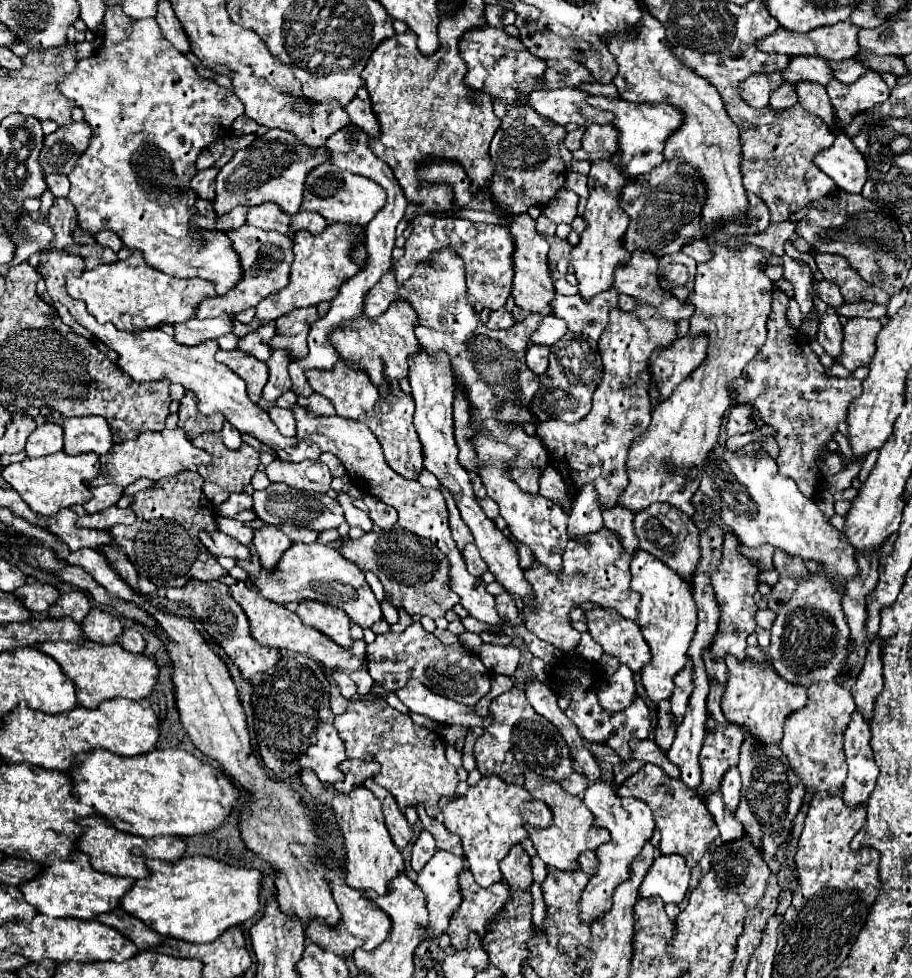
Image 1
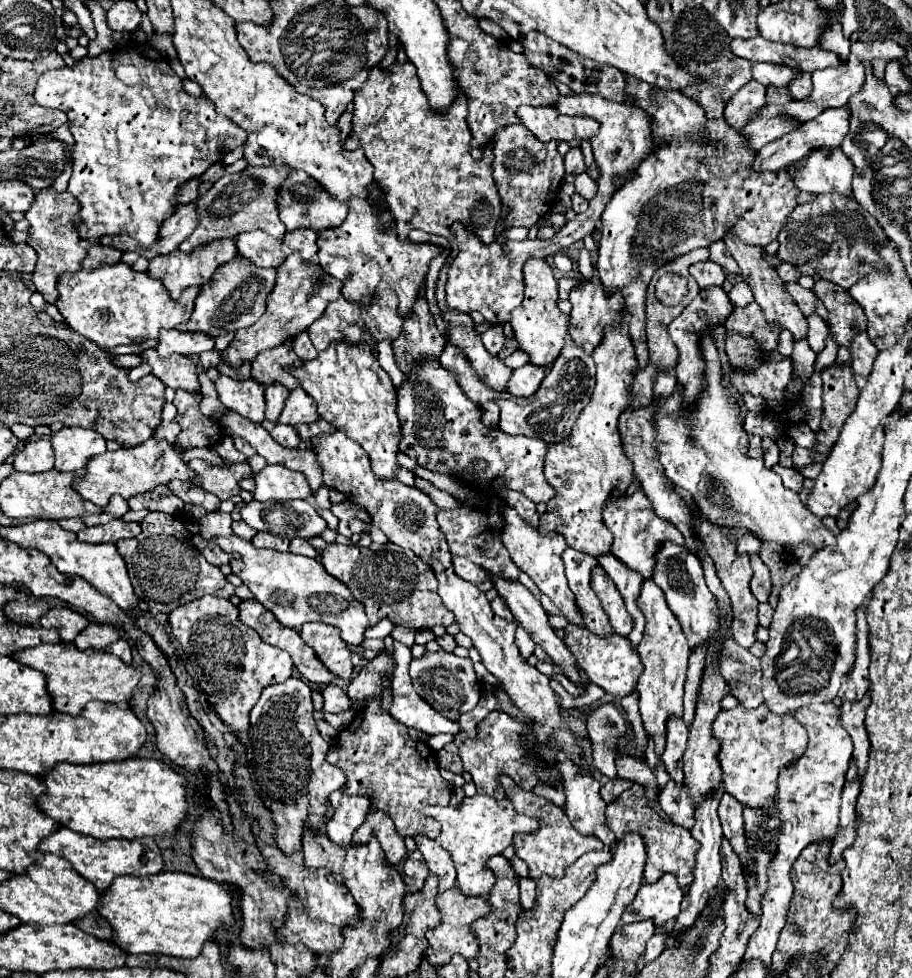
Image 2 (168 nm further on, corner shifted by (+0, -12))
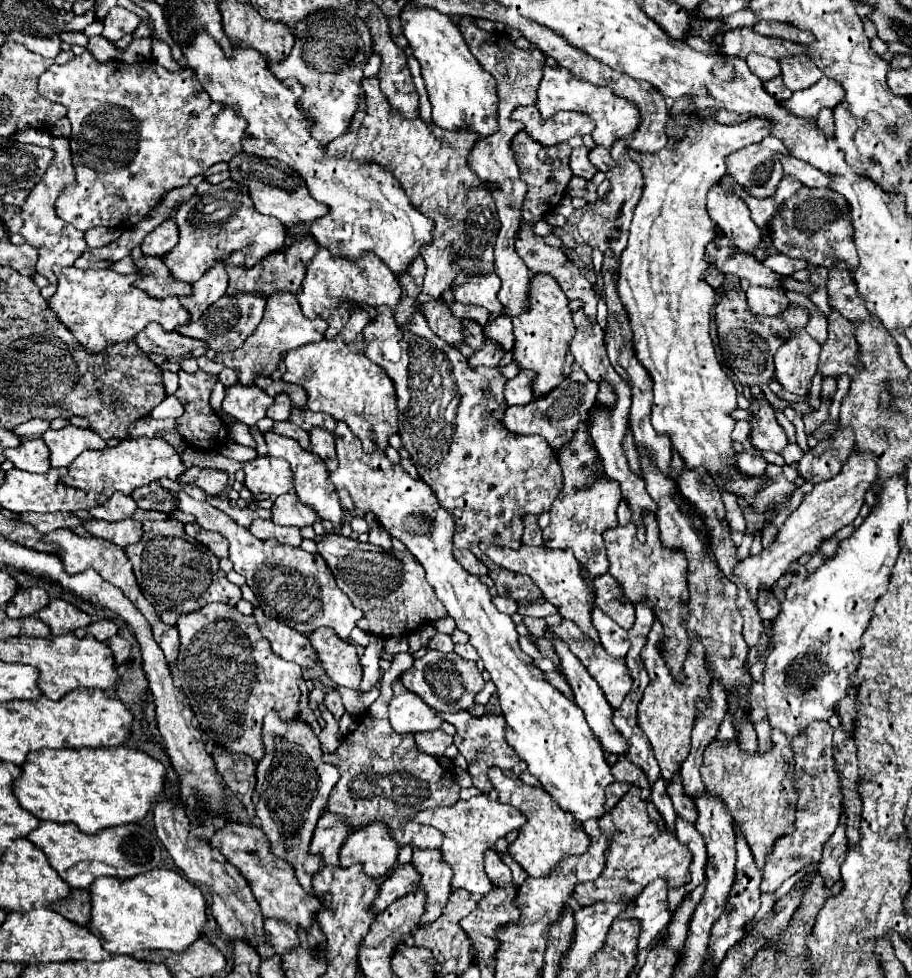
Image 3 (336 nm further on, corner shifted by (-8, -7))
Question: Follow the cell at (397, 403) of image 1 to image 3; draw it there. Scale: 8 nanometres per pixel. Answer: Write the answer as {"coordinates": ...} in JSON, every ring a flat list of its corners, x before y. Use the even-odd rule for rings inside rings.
{"coordinates":[[349,305,351,317,349,323,341,329,341,333,333,339,323,339,319,343,309,343,305,347,299,347,295,351,289,351,285,355,285,367,287,371,283,373,283,381,287,383,297,383,307,391,307,407,311,411,321,411,331,415,335,421,345,421,349,429,363,441,363,449,367,453,373,453,373,449,387,449,387,437,391,433,397,433,399,425,399,409,395,405,395,385,391,377,385,373,385,369,379,369,367,355,365,355,365,343,363,343,363,327,369,323,367,311,359,309,357,305],[369,429,377,435,375,443,369,439]]}

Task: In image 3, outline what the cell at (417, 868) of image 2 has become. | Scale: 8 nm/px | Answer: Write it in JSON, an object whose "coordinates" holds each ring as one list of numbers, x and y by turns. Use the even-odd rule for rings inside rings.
{"coordinates":[[411,863,397,867,379,887,379,897,375,897,371,905,371,913,383,913,387,905,391,905,395,899,405,897,407,893,413,893,419,885,419,873,413,869]]}

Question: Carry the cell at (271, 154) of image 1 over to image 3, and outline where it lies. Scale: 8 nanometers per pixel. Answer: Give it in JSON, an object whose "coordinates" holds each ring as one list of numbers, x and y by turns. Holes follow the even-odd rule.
{"coordinates":[[233,181,213,185,203,195,195,193,179,207,175,221,179,225,179,243,163,257,163,263,177,281,185,281,189,285,229,253,245,251,245,267,253,267,263,257,275,253,285,239,283,223,275,217,259,215,253,209,247,189]]}

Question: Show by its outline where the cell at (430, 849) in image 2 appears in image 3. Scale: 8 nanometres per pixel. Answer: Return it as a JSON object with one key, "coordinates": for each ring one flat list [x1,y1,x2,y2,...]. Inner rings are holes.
{"coordinates":[[415,849,411,865,415,867,415,871,419,871,421,875,419,889,427,897,427,909,423,913,423,919,417,925,417,927,423,927,441,915,441,909,447,903,451,893,449,883,453,873,451,873,451,867,447,867,441,861,439,851,429,851,429,849]]}

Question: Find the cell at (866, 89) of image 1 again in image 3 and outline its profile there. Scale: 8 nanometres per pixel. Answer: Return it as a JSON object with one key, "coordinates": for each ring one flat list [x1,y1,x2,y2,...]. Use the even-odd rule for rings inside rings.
{"coordinates":[[769,135,759,145,749,145,731,153,731,157,727,157,727,175,731,175,735,183,743,185,743,189,753,197,771,197,777,189,777,179,773,177,775,165,771,161,775,153,787,155,789,151,783,147,783,141]]}

